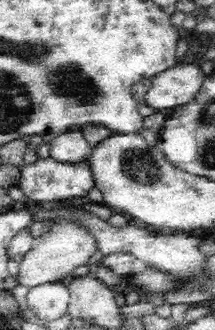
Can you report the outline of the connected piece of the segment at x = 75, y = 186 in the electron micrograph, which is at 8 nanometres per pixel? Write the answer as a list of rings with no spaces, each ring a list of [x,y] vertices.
[[[51,157],[38,158],[34,163],[24,163],[21,166],[19,188],[24,193],[25,199],[51,202],[66,198],[81,198],[81,196],[89,196],[91,188],[95,187],[95,177],[88,158],[76,161],[75,164],[59,163]]]

